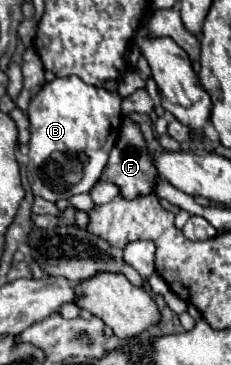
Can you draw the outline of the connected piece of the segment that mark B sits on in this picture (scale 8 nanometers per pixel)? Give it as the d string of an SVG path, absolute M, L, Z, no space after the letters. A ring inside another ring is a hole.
M76 76L56 78L32 98L28 182L34 196L58 202L74 194L90 194L108 164L108 154L120 134L122 112L118 92L84 84Z

